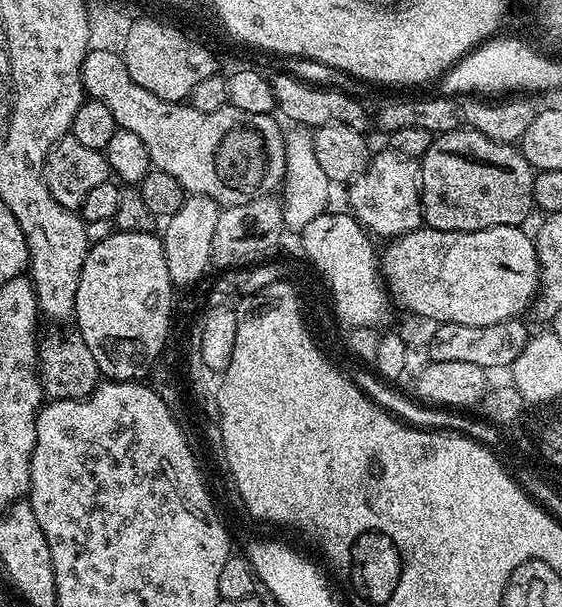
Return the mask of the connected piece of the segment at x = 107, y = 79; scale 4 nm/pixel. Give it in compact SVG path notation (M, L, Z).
M90 49L81 68L81 83L92 100L107 103L120 128L132 131L134 135L139 135L139 139L143 139L152 168L167 171L167 175L179 179L186 194L210 197L218 206L226 207L268 198L282 188L285 180L286 134L281 133L282 122L276 116L239 111L239 107L228 103L219 110L199 111L190 103L159 99L159 95L151 95L151 91L139 87L139 83L130 79L124 56L115 51Z

